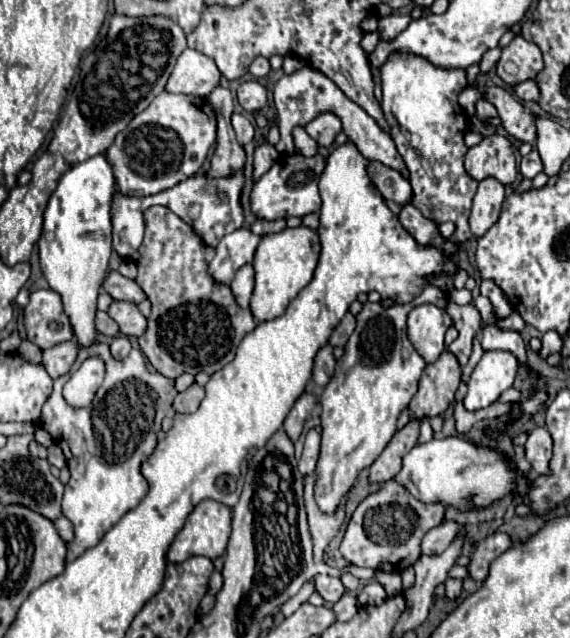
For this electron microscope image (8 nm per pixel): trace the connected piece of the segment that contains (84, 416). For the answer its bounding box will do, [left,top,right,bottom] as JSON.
[39,341,175,561]

